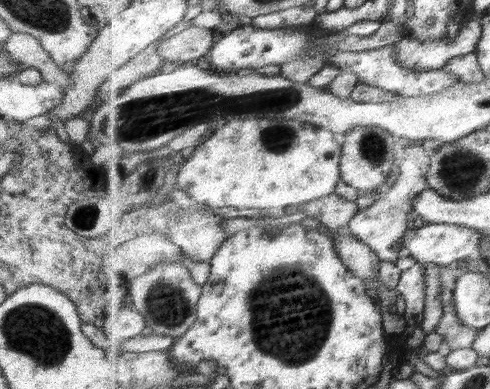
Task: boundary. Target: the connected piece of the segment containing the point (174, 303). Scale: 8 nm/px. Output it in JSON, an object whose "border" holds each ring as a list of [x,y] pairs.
{"border":[[[162,263],[149,273],[128,282],[131,305],[139,310],[148,323],[148,330],[177,339],[184,337],[197,323],[203,287],[198,285],[189,266],[181,263]]]}

